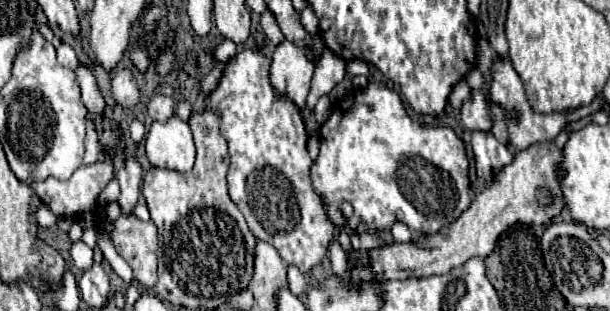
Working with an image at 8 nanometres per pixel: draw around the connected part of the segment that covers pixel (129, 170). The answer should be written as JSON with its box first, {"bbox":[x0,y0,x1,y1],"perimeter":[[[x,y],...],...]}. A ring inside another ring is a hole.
{"bbox":[116,155,142,215],"perimeter":[[[128,155],[118,173],[116,173],[116,179],[120,181],[120,207],[122,207],[122,215],[128,215],[132,213],[132,207],[136,205],[138,201],[138,195],[140,195],[140,183],[142,183],[142,165],[138,163],[138,159],[134,155]]]}

